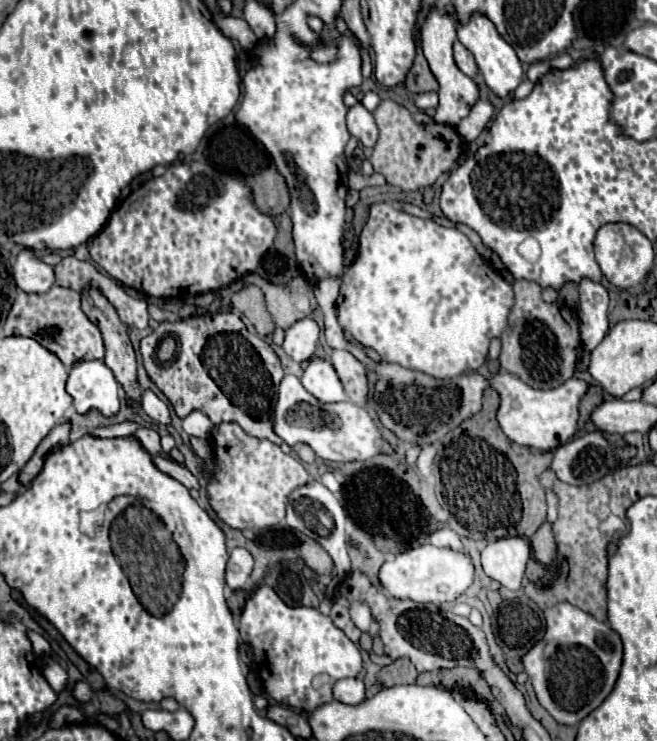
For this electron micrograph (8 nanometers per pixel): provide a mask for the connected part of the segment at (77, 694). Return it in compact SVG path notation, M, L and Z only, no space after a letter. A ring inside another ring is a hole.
M78 681L73 691L73 695L80 704L84 704L92 700L95 692L86 681Z

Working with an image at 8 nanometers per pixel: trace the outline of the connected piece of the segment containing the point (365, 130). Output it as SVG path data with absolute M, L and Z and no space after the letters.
M361 103L353 105L347 111L347 129L349 133L361 141L365 147L373 147L377 143L379 137L379 129L375 125L375 119L371 115L371 111L367 111Z

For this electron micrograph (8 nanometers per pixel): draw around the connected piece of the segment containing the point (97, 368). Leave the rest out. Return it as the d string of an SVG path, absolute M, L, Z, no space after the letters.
M99 359L75 363L69 369L67 393L73 397L73 405L79 413L87 413L89 407L95 407L105 417L111 417L119 411L119 385L111 369Z

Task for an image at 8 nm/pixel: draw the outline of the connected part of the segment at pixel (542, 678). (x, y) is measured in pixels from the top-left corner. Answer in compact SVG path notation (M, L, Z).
M559 603L547 609L545 621L545 639L537 643L521 661L533 683L539 703L553 715L557 723L577 725L613 691L621 669L623 645L609 623L601 623L569 603Z

